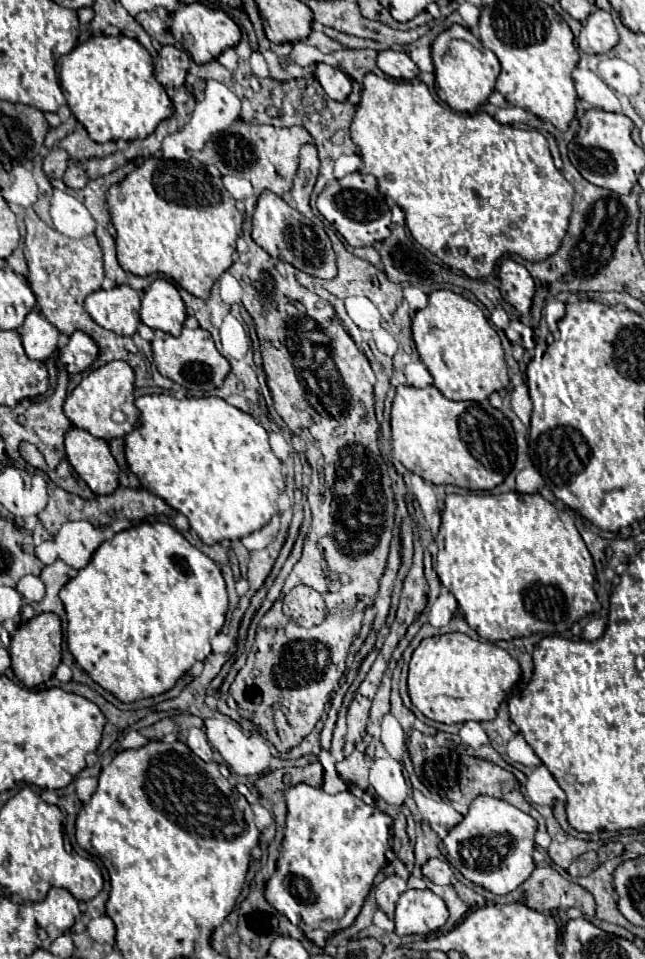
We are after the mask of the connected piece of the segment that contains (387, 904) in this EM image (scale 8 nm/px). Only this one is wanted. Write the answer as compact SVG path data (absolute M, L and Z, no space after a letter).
M390 875L386 877L374 891L374 897L376 897L376 903L378 903L378 909L384 911L388 917L394 917L394 905L396 905L396 899L400 897L400 893L406 891L406 881L398 875Z

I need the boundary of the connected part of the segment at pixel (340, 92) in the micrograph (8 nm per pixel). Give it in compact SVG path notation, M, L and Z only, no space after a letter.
M318 63L314 77L320 81L326 95L334 101L346 101L346 97L352 91L352 81L348 79L348 75L344 75L340 69L336 69L332 65Z

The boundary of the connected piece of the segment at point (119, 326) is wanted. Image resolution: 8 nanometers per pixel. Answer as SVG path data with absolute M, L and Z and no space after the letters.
M116 285L110 291L98 289L86 297L86 311L104 329L134 335L140 323L140 295L130 285Z

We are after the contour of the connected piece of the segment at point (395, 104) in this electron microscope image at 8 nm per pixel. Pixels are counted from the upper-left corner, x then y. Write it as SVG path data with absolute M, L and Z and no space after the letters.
M368 73L364 77L364 85L362 85L362 93L360 93L360 103L356 107L356 115L352 121L352 141L354 145L360 149L364 167L360 169L362 173L374 175L378 179L378 187L380 193L386 197L392 197L394 203L398 203L404 211L406 211L406 227L410 229L412 237L426 247L428 251L432 251L440 261L444 261L448 267L466 273L472 279L480 279L492 273L496 261L502 255L514 253L520 255L526 261L542 261L550 255L554 255L564 239L564 233L568 231L568 219L572 213L572 185L564 179L564 175L554 167L550 149L548 149L548 141L542 133L538 133L536 129L516 129L510 125L502 125L498 121L494 121L488 113L458 113L442 103L438 103L430 89L420 83L420 81L390 81L390 79L382 79L376 77L374 73Z

